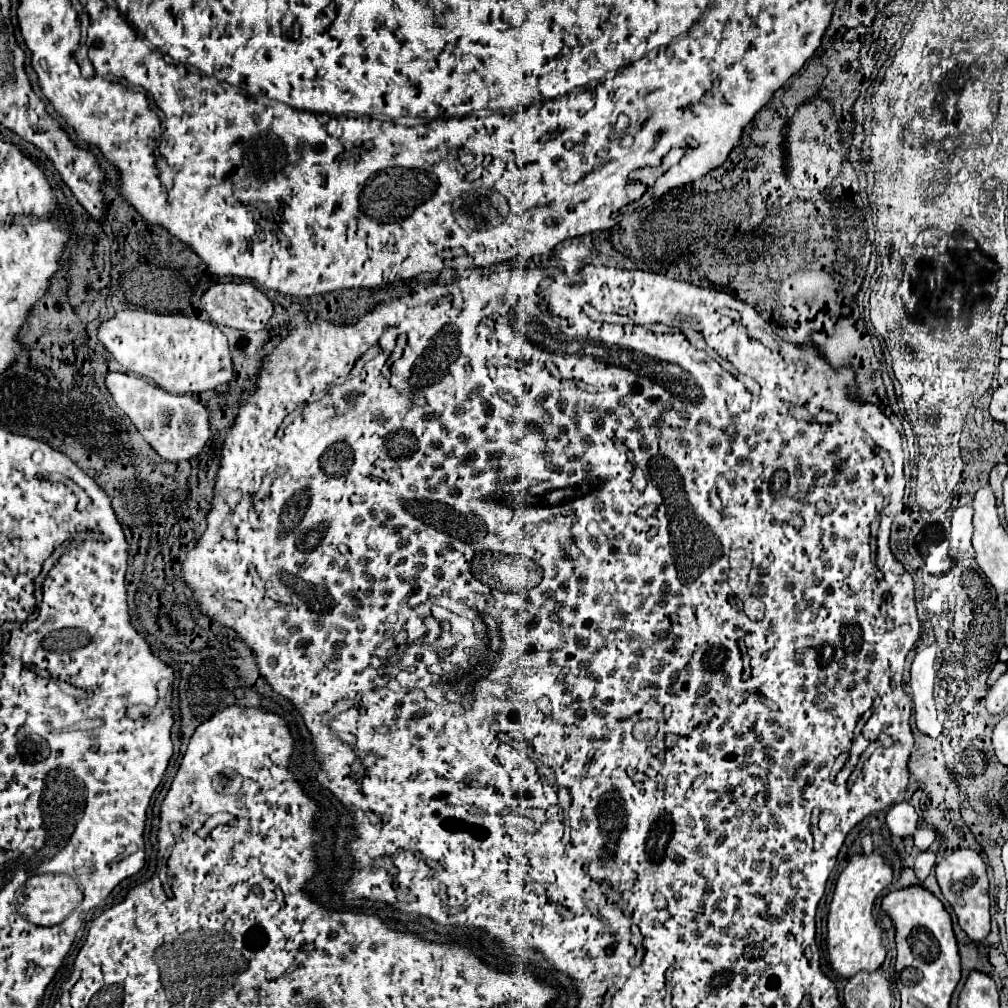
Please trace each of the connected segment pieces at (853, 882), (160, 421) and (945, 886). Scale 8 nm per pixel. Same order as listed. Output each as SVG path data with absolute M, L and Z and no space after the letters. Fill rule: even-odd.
M880 851L852 855L846 869L840 873L830 903L826 937L830 963L838 975L848 979L856 971L874 971L882 965L886 947L882 945L882 931L874 919L874 901L892 883L892 879L892 865Z
M108 373L106 387L116 405L132 419L142 437L166 461L182 461L196 457L210 439L210 419L206 407L190 395L172 395L162 387L134 375Z
M958 849L940 863L936 863L936 879L944 899L950 903L958 917L960 929L972 939L982 941L990 933L990 897L988 897L988 875L982 857L972 849Z

